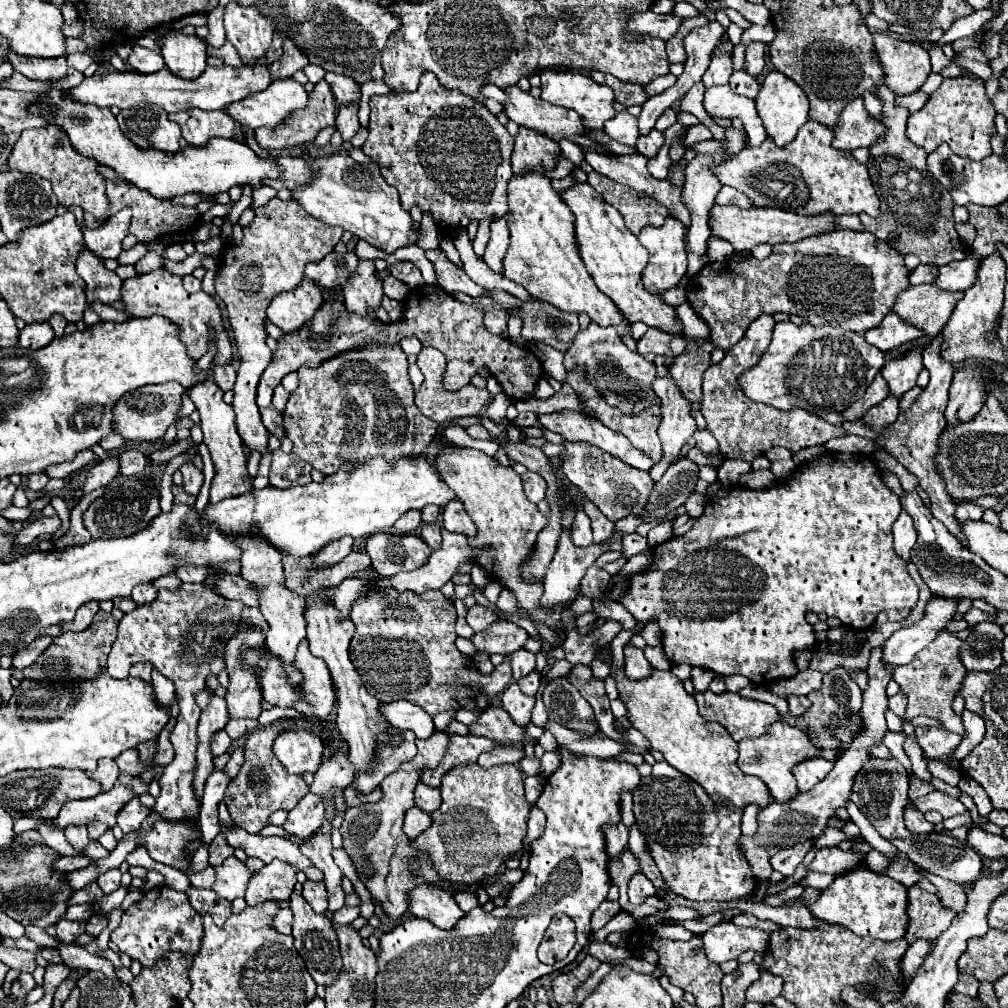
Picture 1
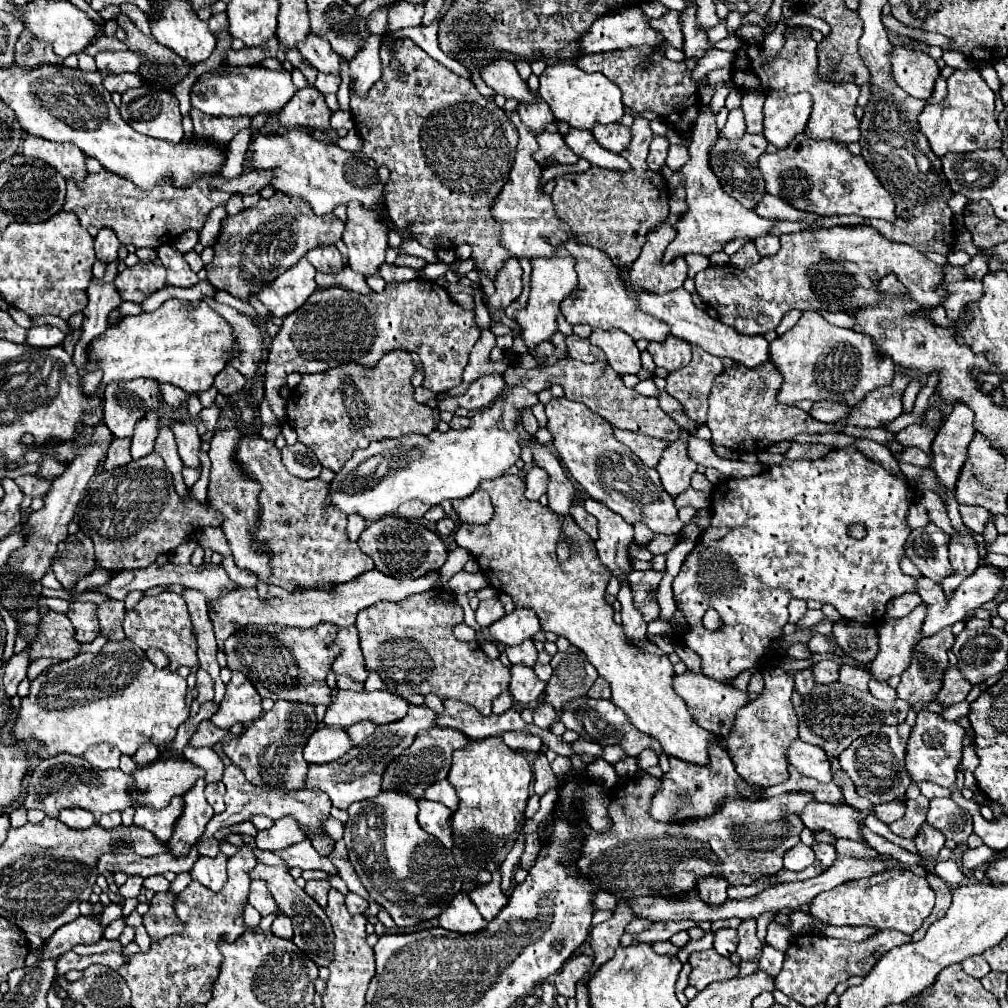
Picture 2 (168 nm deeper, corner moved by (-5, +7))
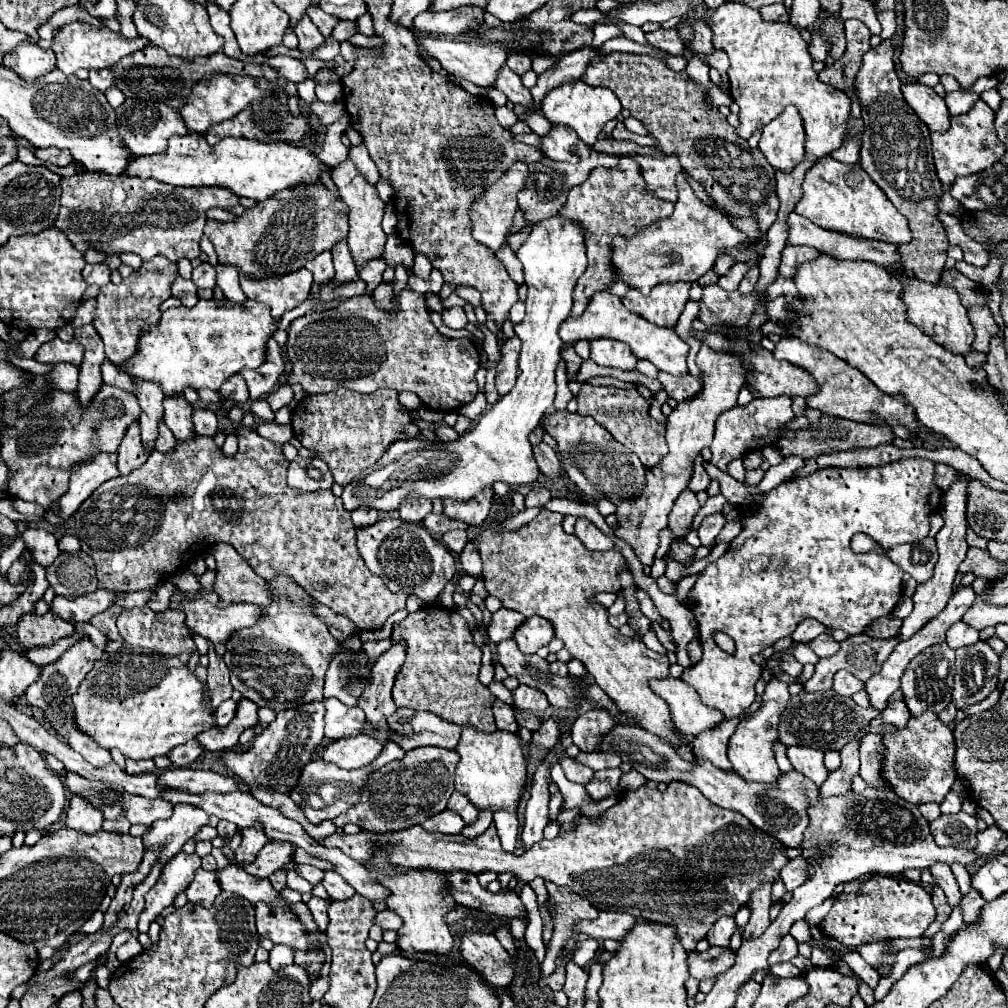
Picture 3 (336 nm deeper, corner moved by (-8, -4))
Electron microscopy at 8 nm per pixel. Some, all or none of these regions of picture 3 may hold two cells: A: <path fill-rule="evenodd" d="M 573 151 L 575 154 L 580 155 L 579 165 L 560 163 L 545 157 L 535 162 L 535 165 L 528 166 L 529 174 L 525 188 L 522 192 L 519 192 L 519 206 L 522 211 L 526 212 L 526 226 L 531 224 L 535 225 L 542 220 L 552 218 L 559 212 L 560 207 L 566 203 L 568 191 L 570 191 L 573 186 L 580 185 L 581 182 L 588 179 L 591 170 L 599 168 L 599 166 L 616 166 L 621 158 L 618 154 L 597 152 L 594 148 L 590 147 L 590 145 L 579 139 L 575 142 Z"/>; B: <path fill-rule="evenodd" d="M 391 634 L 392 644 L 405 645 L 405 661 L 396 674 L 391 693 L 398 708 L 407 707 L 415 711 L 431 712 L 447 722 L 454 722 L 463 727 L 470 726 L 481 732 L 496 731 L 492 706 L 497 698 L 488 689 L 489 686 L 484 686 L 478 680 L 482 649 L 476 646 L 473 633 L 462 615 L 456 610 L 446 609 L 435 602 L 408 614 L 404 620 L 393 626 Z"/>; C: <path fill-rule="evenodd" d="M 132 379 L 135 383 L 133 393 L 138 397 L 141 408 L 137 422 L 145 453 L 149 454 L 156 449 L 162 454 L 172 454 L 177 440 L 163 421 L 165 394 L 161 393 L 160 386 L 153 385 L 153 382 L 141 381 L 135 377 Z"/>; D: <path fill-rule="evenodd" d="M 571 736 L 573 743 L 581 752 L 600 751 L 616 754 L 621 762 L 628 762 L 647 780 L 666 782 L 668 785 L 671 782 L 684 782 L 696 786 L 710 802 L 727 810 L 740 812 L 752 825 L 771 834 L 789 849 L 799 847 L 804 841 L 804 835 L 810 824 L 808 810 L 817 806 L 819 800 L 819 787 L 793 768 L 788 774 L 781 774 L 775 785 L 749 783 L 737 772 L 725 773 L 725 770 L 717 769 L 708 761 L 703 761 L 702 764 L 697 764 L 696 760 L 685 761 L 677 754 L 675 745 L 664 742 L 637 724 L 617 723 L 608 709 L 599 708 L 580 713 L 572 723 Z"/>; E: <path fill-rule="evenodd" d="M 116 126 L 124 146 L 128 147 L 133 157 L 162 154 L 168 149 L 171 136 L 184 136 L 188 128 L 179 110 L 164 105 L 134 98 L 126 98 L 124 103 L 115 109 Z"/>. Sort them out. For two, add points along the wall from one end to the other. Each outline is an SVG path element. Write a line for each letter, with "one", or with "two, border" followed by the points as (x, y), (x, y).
A: one
B: one
C: two, border (162, 421), (158, 425), (155, 448)
D: two, border (616, 723), (598, 738), (599, 750)
E: one

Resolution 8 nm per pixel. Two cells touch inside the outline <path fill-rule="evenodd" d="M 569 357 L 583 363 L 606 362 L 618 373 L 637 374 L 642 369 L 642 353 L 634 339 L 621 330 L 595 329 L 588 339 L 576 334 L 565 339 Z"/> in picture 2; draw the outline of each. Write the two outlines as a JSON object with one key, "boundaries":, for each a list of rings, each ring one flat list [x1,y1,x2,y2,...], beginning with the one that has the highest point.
{"boundaries":[[[595,329,588,338,592,346,603,351,606,363,618,373,637,374,642,369,642,353,636,347,634,339,621,330]],[[576,334,565,339,569,357,583,363,606,362,606,357,597,347,592,346,589,339,583,339]]]}

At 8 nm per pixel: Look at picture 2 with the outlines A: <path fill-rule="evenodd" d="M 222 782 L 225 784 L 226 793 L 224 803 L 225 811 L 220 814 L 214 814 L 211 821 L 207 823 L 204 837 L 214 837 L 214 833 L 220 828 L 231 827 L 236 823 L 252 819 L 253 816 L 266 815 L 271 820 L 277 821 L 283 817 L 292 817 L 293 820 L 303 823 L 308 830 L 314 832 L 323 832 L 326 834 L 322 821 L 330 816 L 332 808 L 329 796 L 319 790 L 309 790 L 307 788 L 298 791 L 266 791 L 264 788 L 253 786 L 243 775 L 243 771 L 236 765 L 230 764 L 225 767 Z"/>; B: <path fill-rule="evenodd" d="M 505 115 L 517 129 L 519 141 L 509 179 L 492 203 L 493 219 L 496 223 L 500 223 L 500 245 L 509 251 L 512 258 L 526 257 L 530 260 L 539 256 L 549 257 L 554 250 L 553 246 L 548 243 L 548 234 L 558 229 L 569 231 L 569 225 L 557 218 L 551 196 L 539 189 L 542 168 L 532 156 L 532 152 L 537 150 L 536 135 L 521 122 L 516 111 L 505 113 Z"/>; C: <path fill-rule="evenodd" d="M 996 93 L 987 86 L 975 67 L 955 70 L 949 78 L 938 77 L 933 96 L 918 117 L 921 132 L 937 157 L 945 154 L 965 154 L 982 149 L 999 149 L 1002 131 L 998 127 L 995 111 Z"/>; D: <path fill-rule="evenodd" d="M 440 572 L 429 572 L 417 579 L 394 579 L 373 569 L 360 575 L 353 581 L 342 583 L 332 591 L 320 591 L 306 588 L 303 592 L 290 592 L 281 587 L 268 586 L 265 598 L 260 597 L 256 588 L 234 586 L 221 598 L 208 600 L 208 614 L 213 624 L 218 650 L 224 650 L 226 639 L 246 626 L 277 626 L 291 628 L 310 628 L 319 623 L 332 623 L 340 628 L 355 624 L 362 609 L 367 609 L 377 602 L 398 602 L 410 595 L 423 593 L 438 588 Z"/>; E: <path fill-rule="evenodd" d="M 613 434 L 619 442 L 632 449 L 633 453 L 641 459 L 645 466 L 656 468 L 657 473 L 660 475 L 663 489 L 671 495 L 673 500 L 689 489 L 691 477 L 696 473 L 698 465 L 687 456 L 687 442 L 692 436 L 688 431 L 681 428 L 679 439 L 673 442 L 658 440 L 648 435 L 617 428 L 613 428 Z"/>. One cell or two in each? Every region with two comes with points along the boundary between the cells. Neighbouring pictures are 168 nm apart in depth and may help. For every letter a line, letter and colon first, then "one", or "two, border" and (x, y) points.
A: one
B: one
C: two, border (947, 79), (947, 94), (945, 98), (937, 103), (927, 103)
D: one
E: two, border (670, 442), (661, 454), (656, 468)

